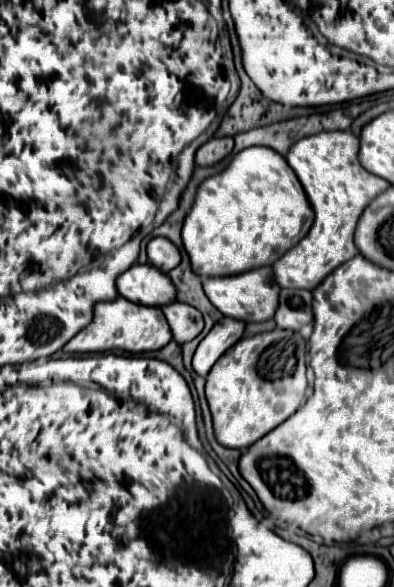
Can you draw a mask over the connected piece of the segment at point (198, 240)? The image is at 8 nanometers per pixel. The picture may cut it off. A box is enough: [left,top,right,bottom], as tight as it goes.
[181,146,313,276]

